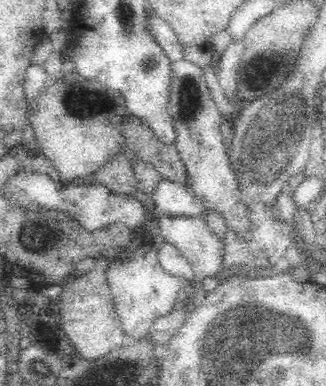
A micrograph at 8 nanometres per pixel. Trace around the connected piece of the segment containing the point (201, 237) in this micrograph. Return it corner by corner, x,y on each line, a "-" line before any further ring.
164,213
158,218
158,225
163,238
174,244
178,251
189,261
196,280
200,283
205,278
217,276
223,268
226,268
226,244
223,236
212,232
203,217
172,217

